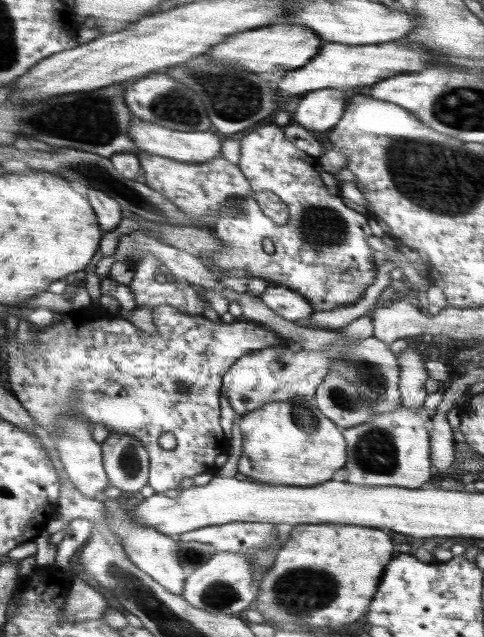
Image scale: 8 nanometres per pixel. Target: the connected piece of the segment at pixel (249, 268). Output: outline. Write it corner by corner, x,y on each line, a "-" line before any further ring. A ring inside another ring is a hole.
263,126
251,134
247,134
241,140
241,157
238,167
250,180
251,190
271,191
276,194
289,208
289,219
283,226
278,226
267,218
259,208
259,204
251,196
243,200
233,200
235,203
243,203
245,214
237,216
223,216
218,219
212,230
217,240
223,242
223,249
213,255
212,262
217,268
245,270
253,277
266,279
268,284
281,284
295,292
299,292
303,298
309,300
309,304
315,306
315,310
333,310
339,304
351,305
355,300
362,298
365,289
375,282
377,265
373,261
373,248
367,244
367,238
373,236
371,228
359,212
343,204
339,186
333,178
333,174
323,170
318,157
309,156
297,149
279,126
-
269,238
275,246
272,254
263,249
263,240

